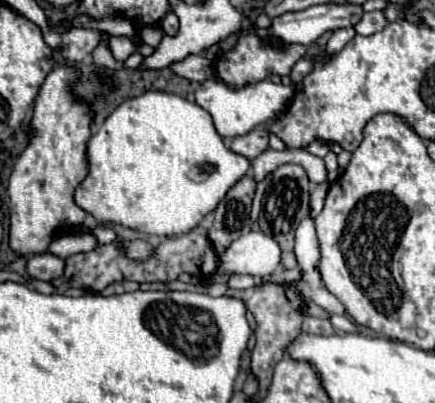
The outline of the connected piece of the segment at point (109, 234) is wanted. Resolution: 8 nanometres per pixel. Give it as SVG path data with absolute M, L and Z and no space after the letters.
M98 226L98 228L92 230L92 234L94 234L94 238L96 238L96 242L98 242L100 246L102 246L102 244L110 244L110 242L116 240L116 232L110 230L110 228L102 228L102 226Z

